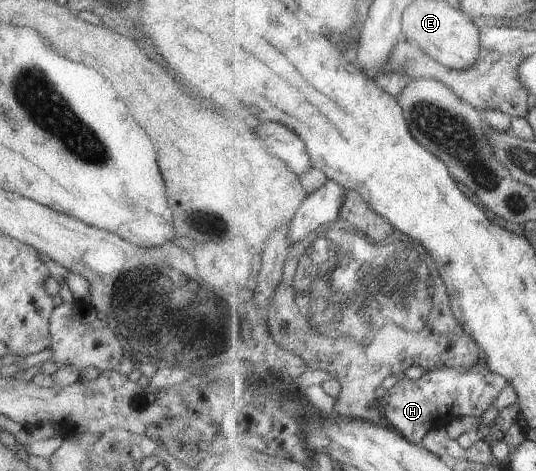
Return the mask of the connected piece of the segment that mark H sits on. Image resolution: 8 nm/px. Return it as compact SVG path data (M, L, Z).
M480 350L480 360L470 368L436 368L425 371L416 380L404 377L385 390L379 405L386 424L395 427L414 444L420 445L433 428L446 426L452 420L464 416L482 416L509 383L504 376L494 374L488 368L486 356Z

